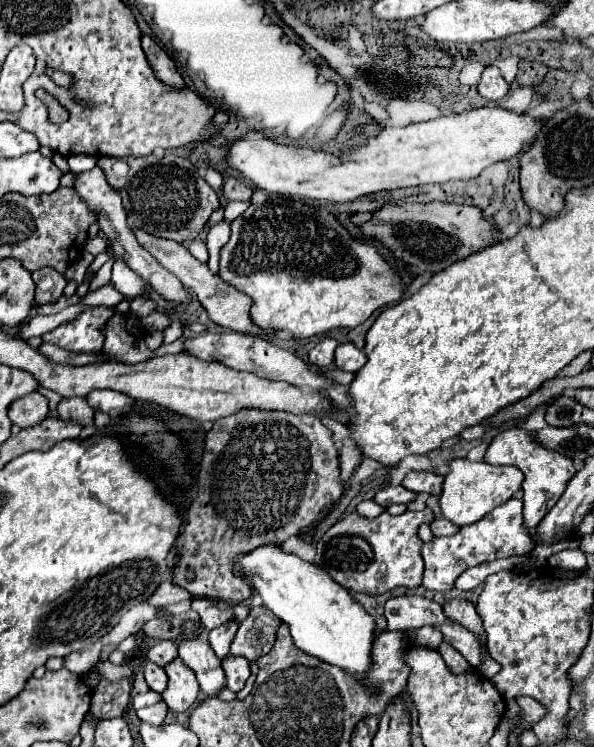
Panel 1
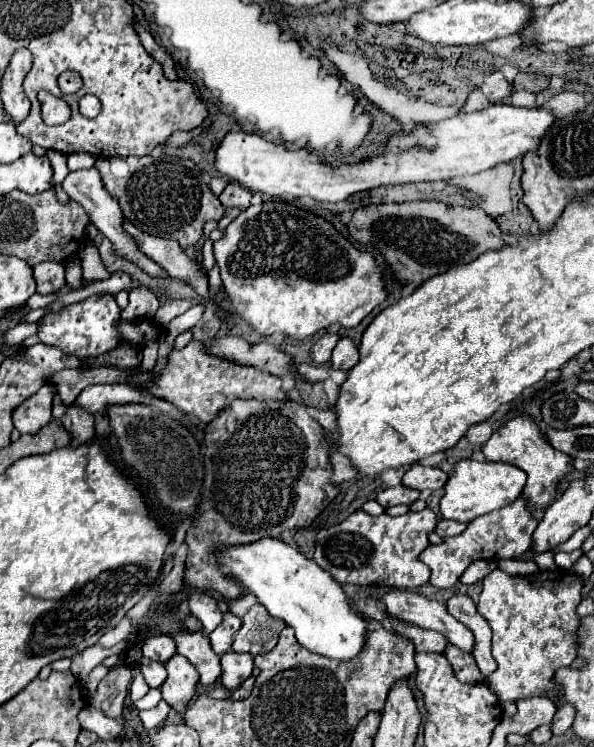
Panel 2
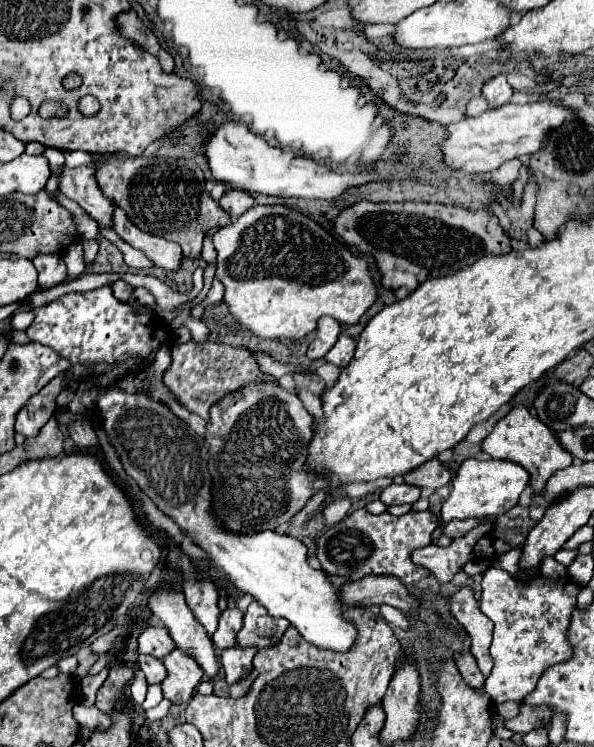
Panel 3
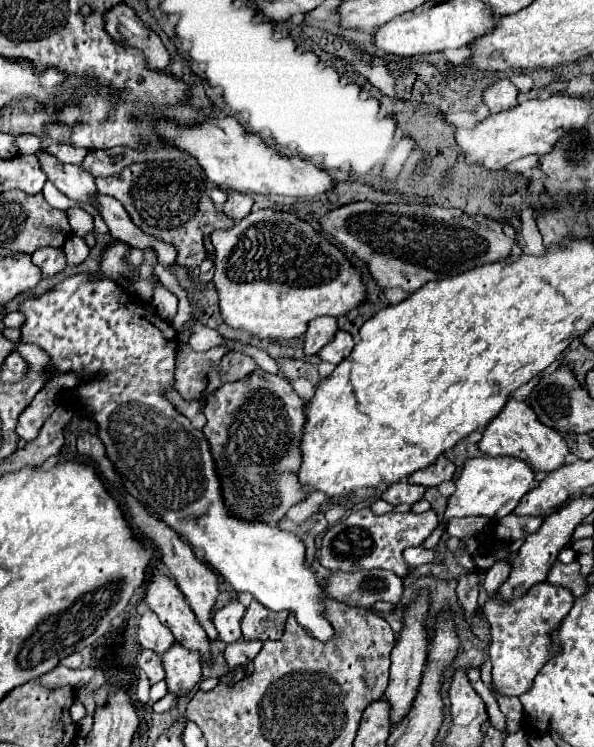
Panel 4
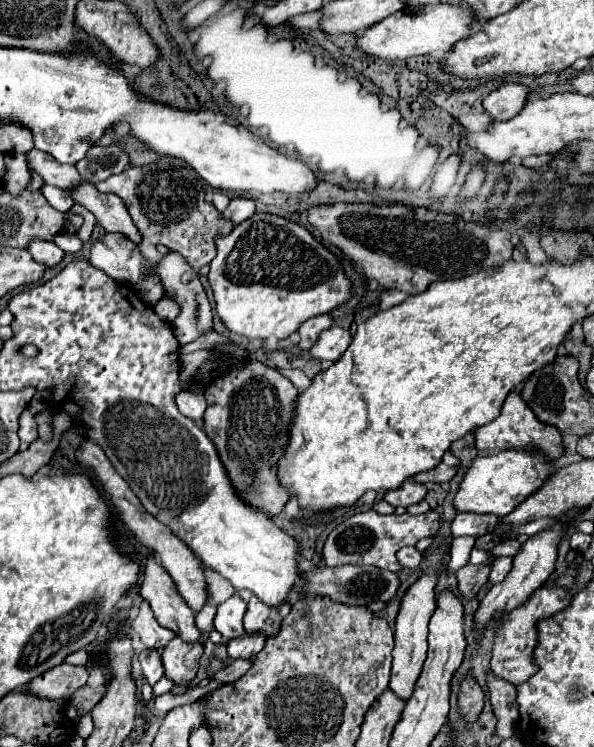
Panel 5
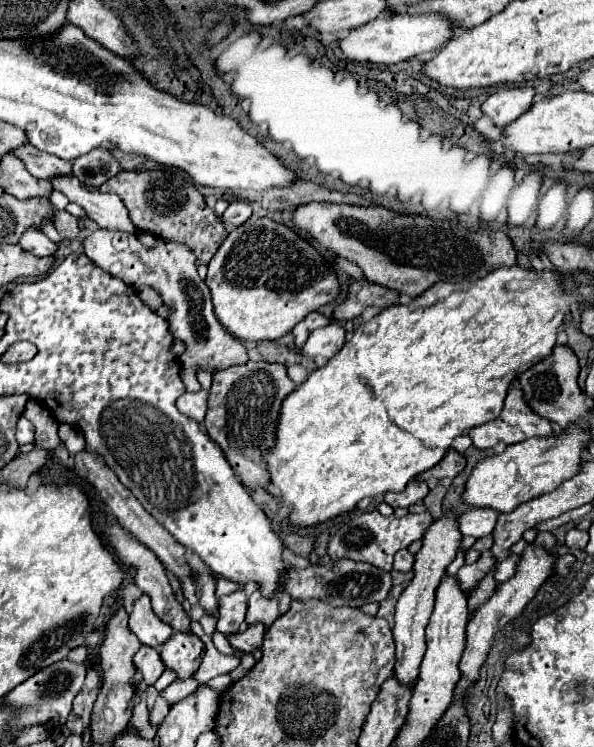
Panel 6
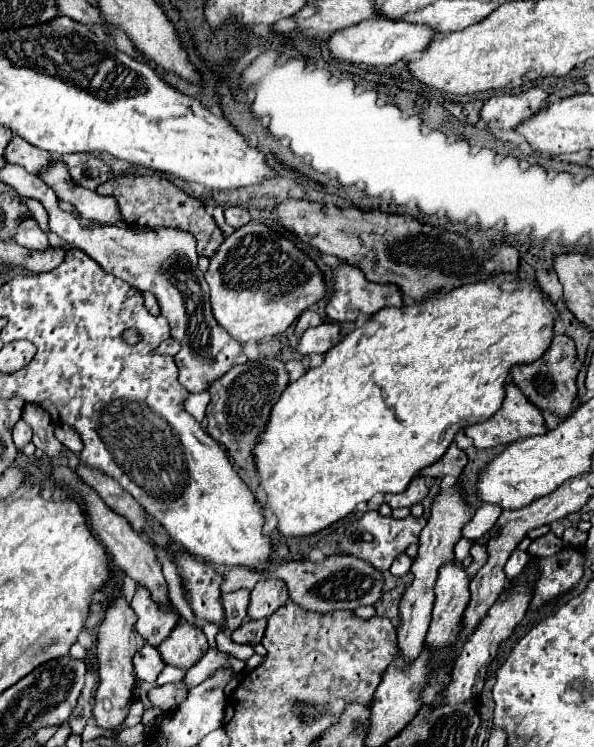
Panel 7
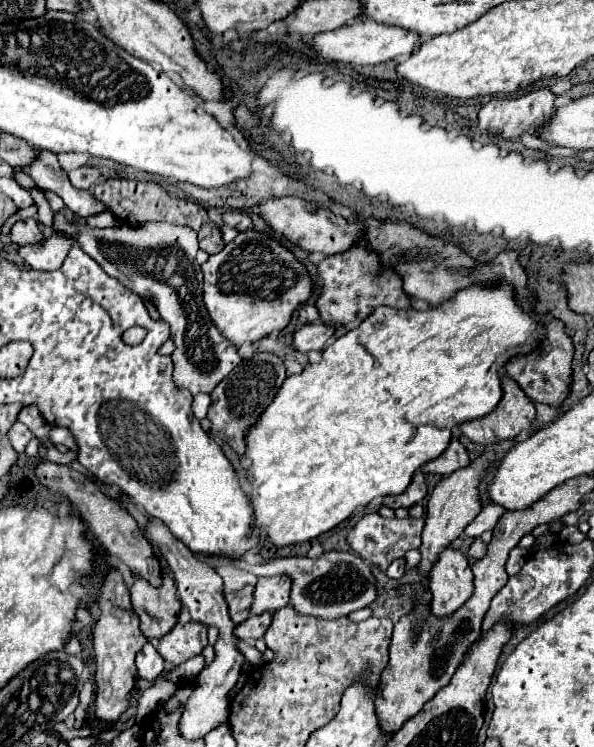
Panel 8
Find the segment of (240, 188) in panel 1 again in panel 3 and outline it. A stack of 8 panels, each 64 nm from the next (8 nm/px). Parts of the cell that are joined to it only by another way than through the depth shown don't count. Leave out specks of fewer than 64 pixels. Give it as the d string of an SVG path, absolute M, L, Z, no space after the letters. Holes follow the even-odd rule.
M226 190L226 194L220 198L220 206L224 212L228 212L232 218L242 216L246 210L250 210L254 204L254 198L248 192L242 190Z

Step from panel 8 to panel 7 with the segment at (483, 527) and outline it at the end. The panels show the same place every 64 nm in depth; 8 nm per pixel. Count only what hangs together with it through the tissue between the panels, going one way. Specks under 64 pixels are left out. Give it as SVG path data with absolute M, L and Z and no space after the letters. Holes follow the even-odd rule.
M484 504L476 510L474 518L462 528L462 536L464 538L472 538L472 540L478 540L482 538L484 534L490 532L490 528L494 526L494 522L498 520L502 508L496 508L492 504Z

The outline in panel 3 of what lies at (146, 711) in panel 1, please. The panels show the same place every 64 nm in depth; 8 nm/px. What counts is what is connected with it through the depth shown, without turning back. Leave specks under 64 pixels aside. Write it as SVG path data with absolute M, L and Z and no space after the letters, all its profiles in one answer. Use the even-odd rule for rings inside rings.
M164 698L164 700L162 700L158 706L154 706L154 708L150 708L150 710L146 712L148 720L150 720L150 722L154 722L154 720L160 720L160 718L164 718L164 716L168 714L170 706L172 706L172 702L168 702L168 700Z

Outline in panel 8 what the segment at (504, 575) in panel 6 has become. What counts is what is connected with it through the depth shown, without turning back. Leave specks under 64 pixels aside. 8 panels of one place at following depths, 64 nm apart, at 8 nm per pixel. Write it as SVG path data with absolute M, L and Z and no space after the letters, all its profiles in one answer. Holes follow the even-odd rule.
M512 548L510 550L510 556L508 556L508 560L506 560L506 572L512 576L512 574L518 574L520 572L520 568L522 568L522 564L526 562L526 550L522 550L522 548Z

